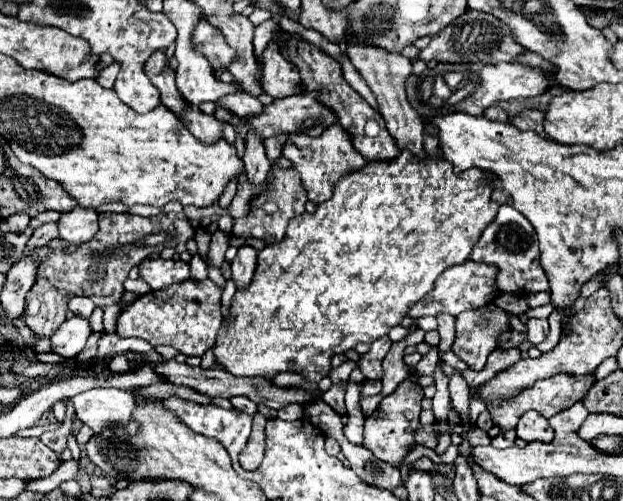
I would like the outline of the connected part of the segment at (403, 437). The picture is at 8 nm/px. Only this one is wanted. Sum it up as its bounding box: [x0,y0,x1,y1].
[364,372,424,466]

